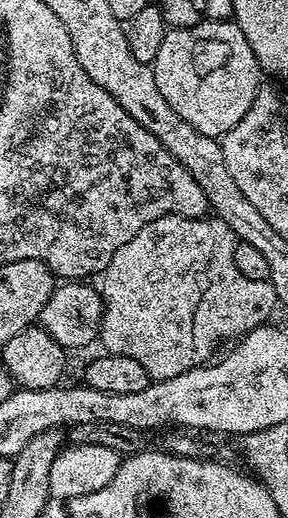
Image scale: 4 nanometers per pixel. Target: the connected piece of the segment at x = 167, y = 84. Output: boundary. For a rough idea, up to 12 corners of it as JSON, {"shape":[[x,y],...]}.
{"shape":[[235,21],[169,30],[158,93],[220,139],[262,86]]}

